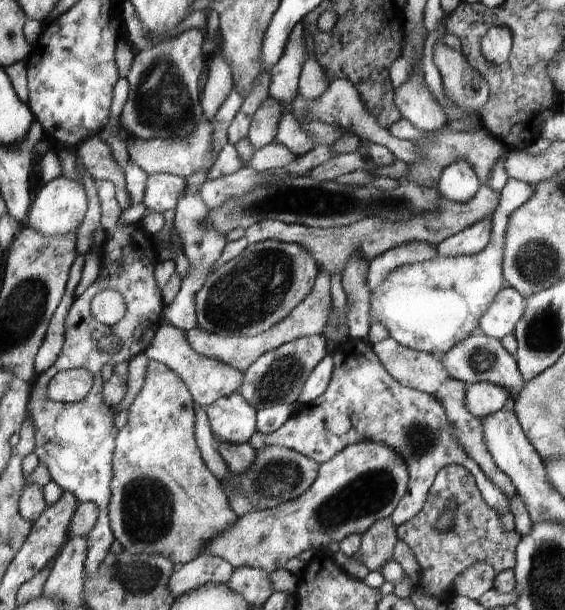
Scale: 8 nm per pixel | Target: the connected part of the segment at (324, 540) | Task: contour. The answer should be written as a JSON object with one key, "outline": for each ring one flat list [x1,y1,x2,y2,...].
{"outline":[[355,443,346,446,328,462,320,464,319,475,314,485,299,498,283,502,282,505,266,510,254,510,239,517,230,531,224,531,212,543,207,553,220,555,234,568,251,567,268,574,284,568,292,557,299,557,304,551,324,551,330,543,342,541,352,534,363,534,376,521,391,517,398,502,406,495,408,485,407,462,394,449,381,443]]}

